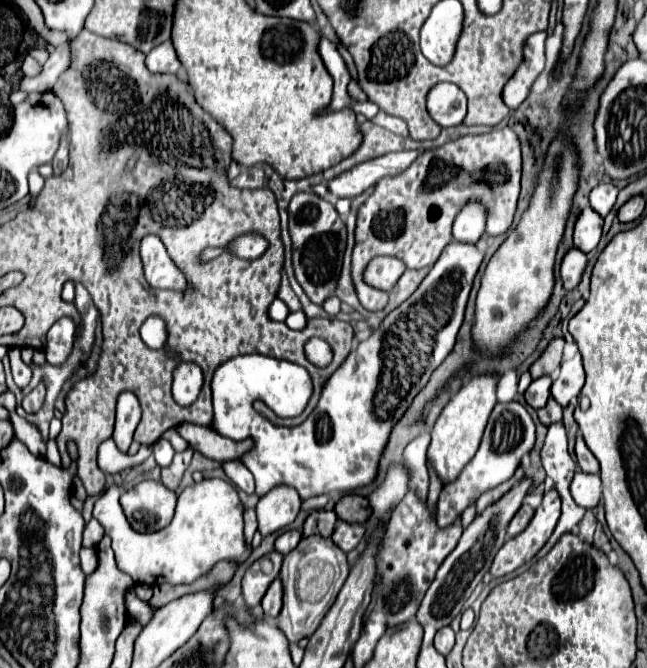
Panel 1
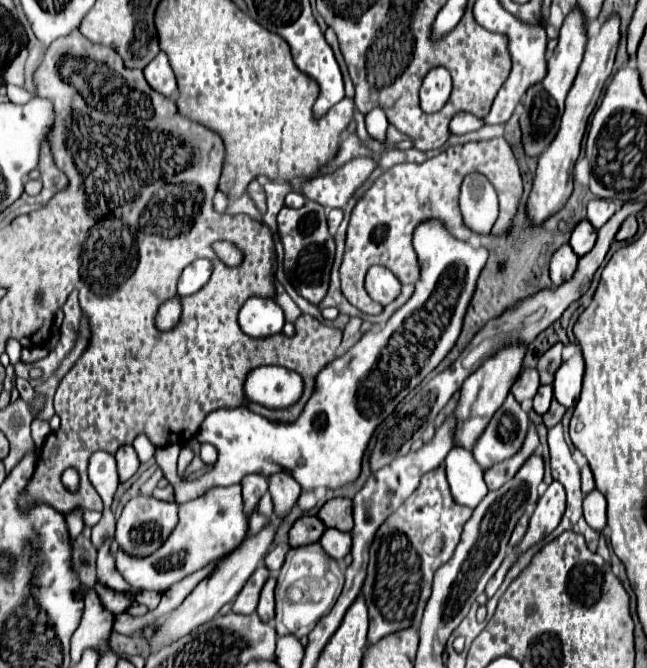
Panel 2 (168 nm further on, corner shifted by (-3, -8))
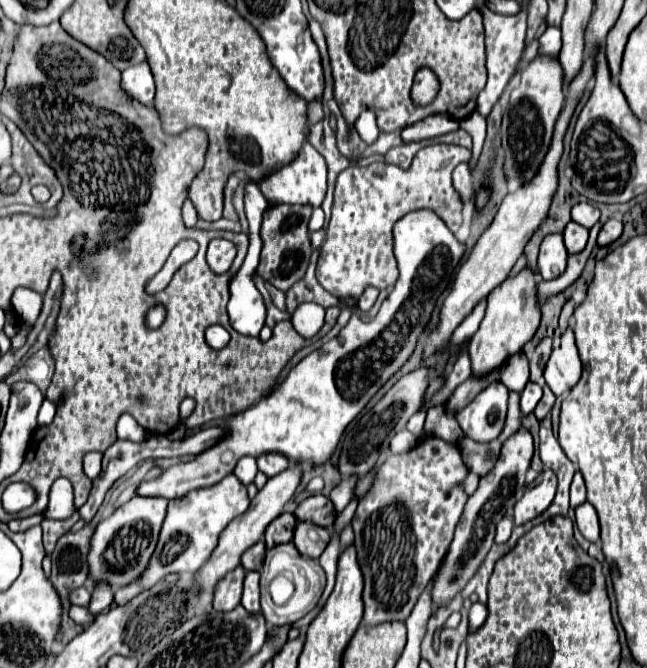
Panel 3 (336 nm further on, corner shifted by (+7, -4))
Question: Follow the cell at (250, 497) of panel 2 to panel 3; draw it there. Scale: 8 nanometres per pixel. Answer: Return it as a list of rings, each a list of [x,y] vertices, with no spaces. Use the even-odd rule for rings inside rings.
[[[249,455],[241,457],[241,459],[237,461],[237,467],[235,467],[233,473],[241,479],[241,483],[247,483],[247,485],[249,485],[249,483],[255,479],[255,475],[257,475],[255,457],[249,457]]]

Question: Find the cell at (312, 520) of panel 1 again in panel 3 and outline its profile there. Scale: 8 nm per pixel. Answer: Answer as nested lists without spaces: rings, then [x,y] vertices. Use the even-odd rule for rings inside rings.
[[[281,513],[275,521],[271,521],[265,529],[265,545],[267,549],[289,543],[293,539],[293,527],[297,525],[297,519],[293,513]]]

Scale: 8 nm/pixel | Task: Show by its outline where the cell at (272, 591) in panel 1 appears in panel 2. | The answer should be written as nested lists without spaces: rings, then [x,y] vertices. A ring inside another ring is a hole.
[[[269,577],[263,591],[261,591],[261,599],[259,599],[259,607],[257,613],[259,617],[267,623],[275,617],[275,597],[273,597],[273,589],[275,589],[275,577]]]

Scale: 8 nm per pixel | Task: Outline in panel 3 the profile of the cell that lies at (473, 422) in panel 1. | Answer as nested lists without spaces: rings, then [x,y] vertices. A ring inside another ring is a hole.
[[[523,267],[515,277],[505,279],[487,295],[487,311],[477,329],[477,333],[469,341],[469,355],[473,363],[473,375],[483,375],[485,371],[493,371],[493,367],[501,367],[511,355],[519,353],[527,341],[533,339],[539,321],[539,297],[537,297],[537,279],[535,271]]]

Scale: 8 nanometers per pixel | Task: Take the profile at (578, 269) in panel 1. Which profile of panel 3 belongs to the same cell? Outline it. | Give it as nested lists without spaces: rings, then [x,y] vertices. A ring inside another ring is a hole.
[[[561,233],[547,235],[541,243],[539,275],[545,281],[551,281],[565,271],[565,265],[567,265],[567,251],[563,245],[563,235]]]

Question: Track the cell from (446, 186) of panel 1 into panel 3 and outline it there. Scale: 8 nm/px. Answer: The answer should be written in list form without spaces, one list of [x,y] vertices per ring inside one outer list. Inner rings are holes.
[[[429,145],[417,151],[413,157],[413,163],[407,171],[401,171],[399,167],[393,167],[389,163],[371,163],[367,167],[347,167],[339,173],[337,185],[335,185],[335,203],[333,203],[333,215],[327,229],[325,243],[321,247],[321,255],[317,261],[317,281],[335,297],[355,297],[359,299],[365,287],[377,287],[379,291],[395,285],[397,281],[397,261],[393,255],[393,225],[415,209],[431,209],[435,211],[445,225],[457,233],[461,227],[461,197],[453,187],[451,173],[457,163],[469,161],[471,151],[459,145]]]

